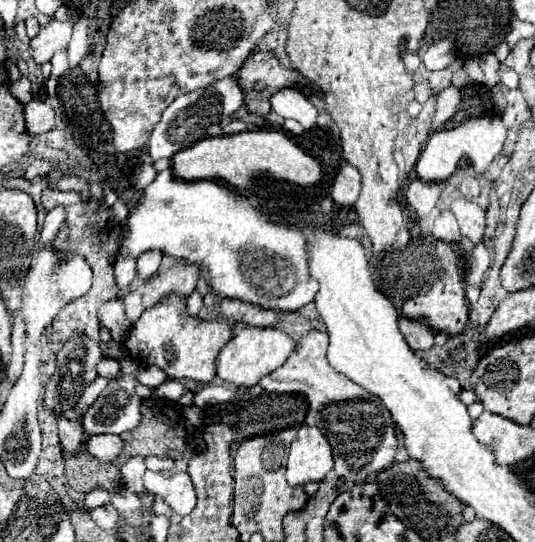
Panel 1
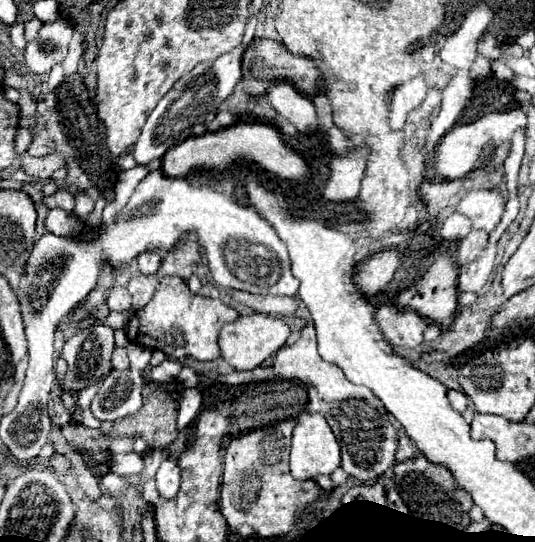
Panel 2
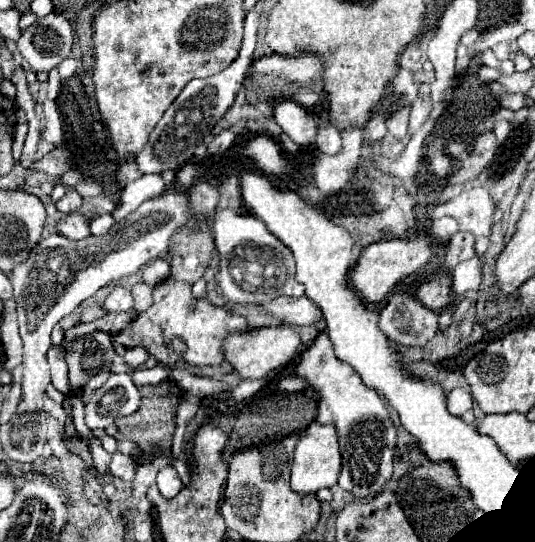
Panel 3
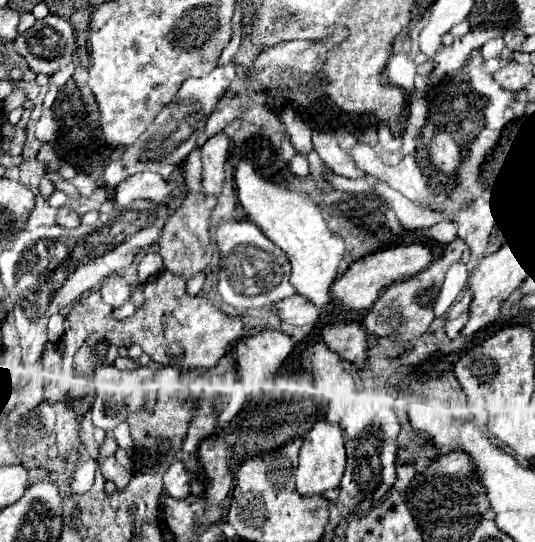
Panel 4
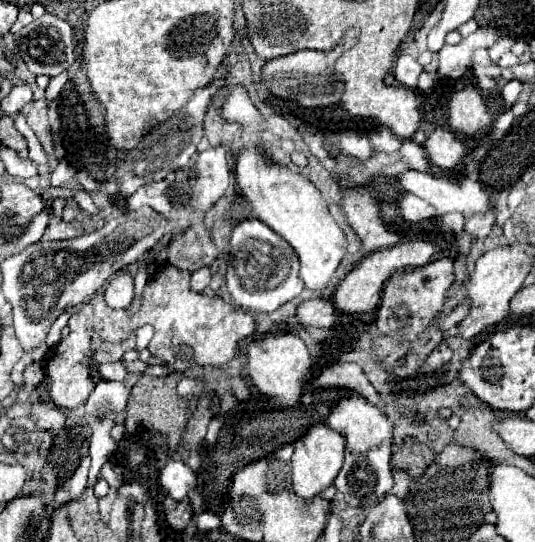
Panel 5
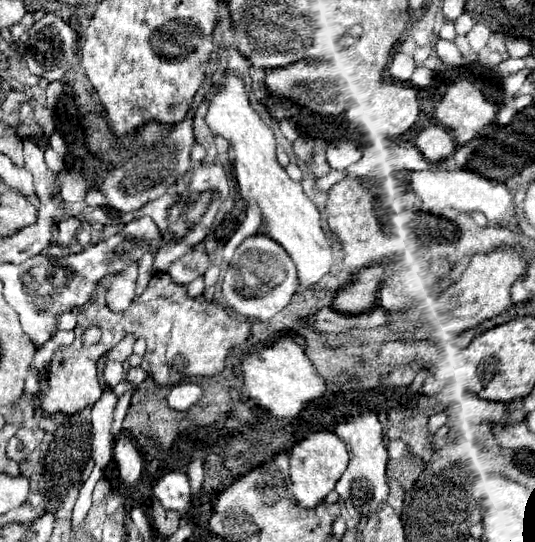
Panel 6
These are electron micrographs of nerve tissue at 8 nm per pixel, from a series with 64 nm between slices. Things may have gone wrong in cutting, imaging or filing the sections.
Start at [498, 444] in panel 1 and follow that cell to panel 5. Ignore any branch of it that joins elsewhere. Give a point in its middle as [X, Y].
[526, 438]

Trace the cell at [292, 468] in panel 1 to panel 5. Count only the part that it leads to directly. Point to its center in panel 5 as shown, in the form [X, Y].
[318, 457]

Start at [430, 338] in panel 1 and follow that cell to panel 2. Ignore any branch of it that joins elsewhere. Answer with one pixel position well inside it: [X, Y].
[403, 328]

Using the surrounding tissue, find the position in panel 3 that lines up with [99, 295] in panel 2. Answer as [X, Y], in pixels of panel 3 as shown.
[99, 298]

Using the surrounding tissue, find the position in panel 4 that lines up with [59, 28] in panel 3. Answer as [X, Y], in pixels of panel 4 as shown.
[60, 29]

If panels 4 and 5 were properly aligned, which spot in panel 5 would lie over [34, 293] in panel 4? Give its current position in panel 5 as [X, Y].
[38, 301]

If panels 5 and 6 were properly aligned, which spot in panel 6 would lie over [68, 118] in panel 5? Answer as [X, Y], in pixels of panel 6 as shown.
[67, 124]

